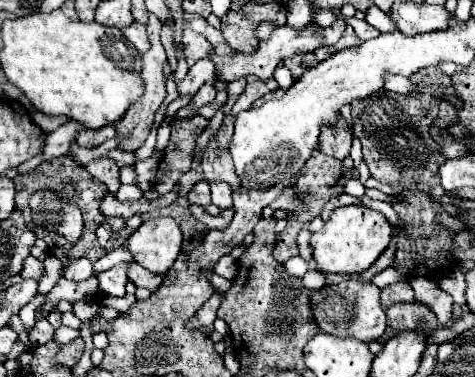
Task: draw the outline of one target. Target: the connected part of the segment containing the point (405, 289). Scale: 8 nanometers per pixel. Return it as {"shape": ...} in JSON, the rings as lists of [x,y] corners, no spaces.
{"shape":[[[395,282],[395,284],[389,284],[381,290],[381,304],[383,308],[389,308],[393,306],[395,302],[411,302],[415,296],[413,296],[413,288],[409,282]]]}

